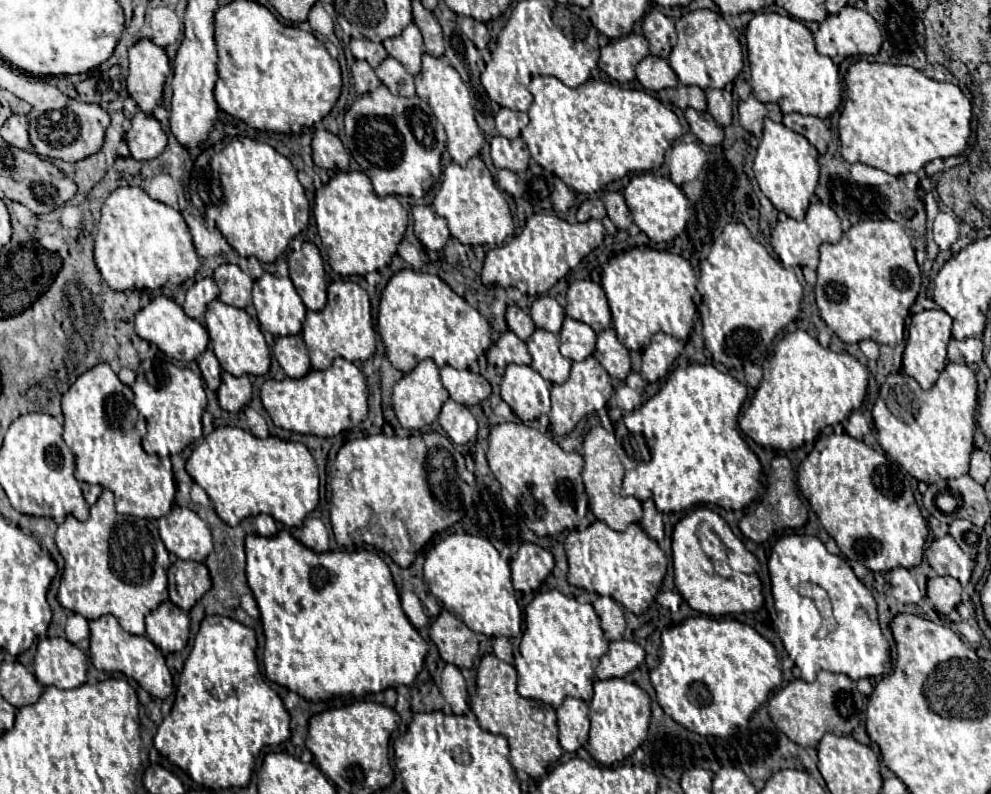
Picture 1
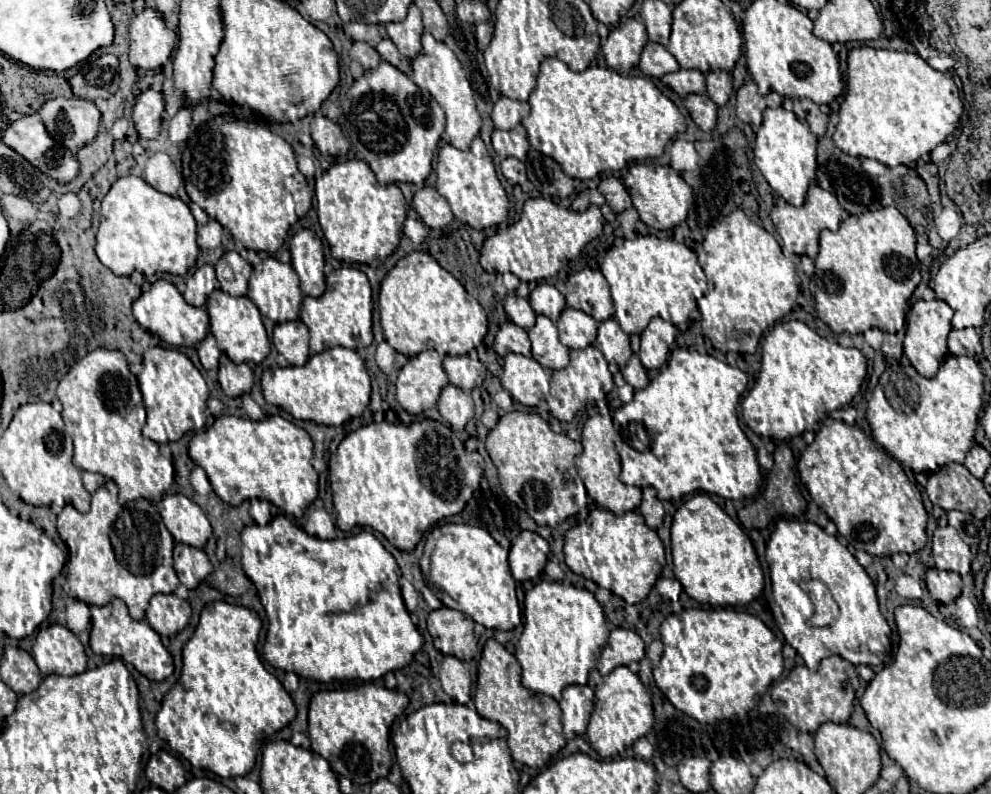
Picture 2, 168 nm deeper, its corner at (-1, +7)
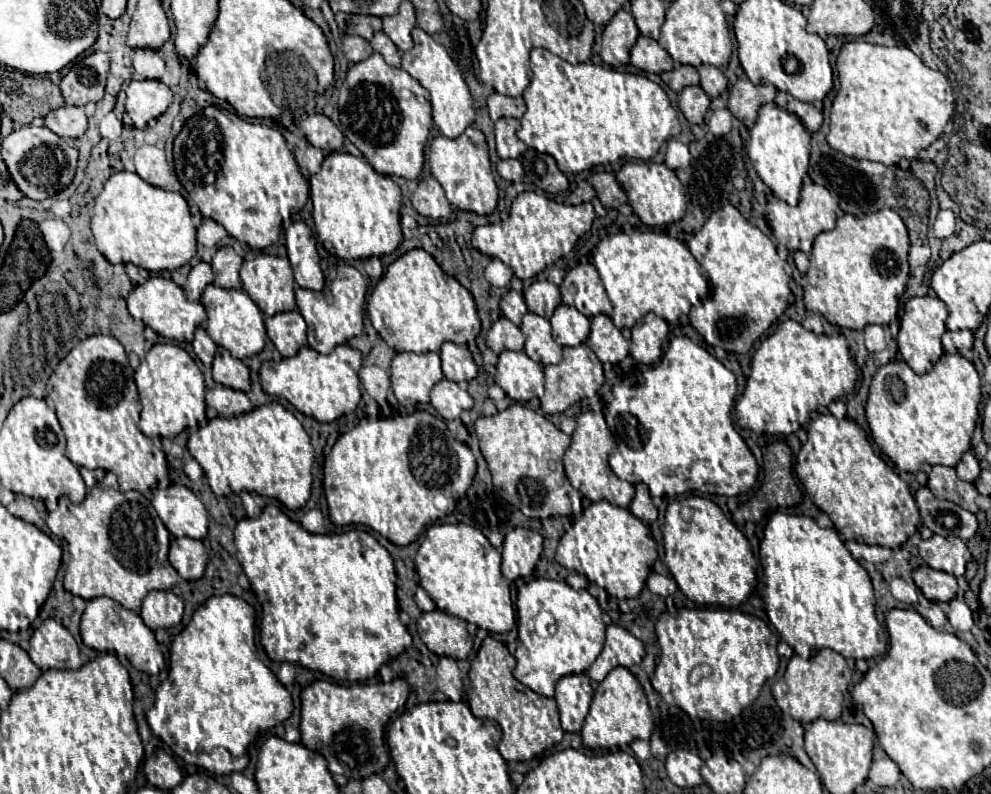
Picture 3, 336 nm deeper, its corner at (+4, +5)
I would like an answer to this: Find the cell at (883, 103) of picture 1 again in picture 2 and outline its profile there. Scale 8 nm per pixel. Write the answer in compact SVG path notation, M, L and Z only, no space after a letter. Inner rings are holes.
M858 47L848 53L848 91L838 111L840 121L836 125L834 143L848 155L876 159L888 167L896 167L900 163L910 165L952 137L960 125L962 111L964 105L960 89L956 87L954 79L932 69L916 53Z

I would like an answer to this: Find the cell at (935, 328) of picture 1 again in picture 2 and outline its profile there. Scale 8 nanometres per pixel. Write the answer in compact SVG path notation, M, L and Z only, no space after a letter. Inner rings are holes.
M932 299L932 301L916 301L910 309L910 315L906 319L906 332L904 338L904 353L906 357L910 359L912 367L922 375L922 377L928 377L932 379L942 363L942 359L946 357L948 353L948 347L946 347L946 339L948 339L948 333L952 331L952 325L950 325L950 319L952 319L954 311L940 299Z

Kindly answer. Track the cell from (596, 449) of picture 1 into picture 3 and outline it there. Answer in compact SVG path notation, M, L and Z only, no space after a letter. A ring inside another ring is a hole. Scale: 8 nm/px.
M587 411L577 417L577 429L571 437L571 445L563 455L563 465L565 465L565 475L569 483L581 491L585 497L591 501L601 501L607 499L613 505L619 507L629 507L629 501L633 499L635 487L629 481L621 481L607 465L607 457L613 451L613 437L609 433L609 427L603 419L601 413Z

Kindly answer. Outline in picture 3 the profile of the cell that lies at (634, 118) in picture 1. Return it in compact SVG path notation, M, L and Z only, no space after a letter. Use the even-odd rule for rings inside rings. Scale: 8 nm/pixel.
M547 49L531 51L531 71L531 83L523 91L527 111L521 117L521 129L517 131L517 137L539 153L549 153L563 173L579 173L595 165L617 163L621 159L647 161L657 155L663 141L677 137L681 131L677 113L667 93L661 85L647 79L645 75L619 73L595 63L571 65Z

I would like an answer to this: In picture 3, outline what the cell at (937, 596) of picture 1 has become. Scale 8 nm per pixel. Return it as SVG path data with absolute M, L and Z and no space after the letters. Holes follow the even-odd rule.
M921 565L913 571L913 581L929 601L951 601L957 595L957 581L951 573Z

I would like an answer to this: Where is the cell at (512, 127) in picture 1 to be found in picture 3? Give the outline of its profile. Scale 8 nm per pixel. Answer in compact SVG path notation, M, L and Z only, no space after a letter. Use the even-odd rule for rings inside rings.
M493 93L487 99L487 107L489 107L489 115L491 115L493 121L497 121L501 117L521 119L526 111L526 105L522 96L507 97L507 95L499 95L499 93Z

